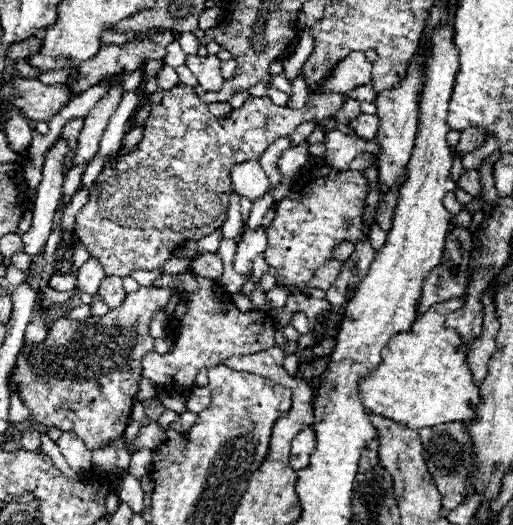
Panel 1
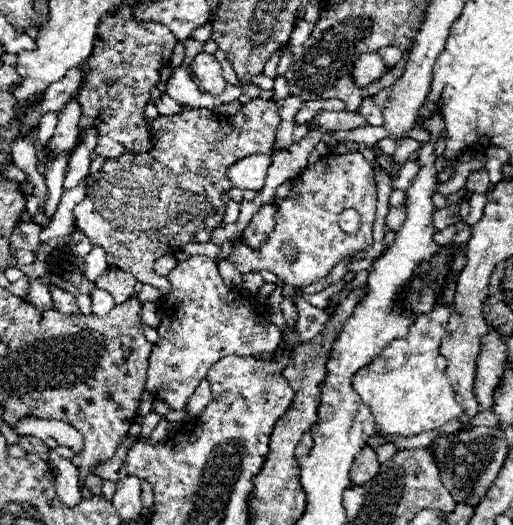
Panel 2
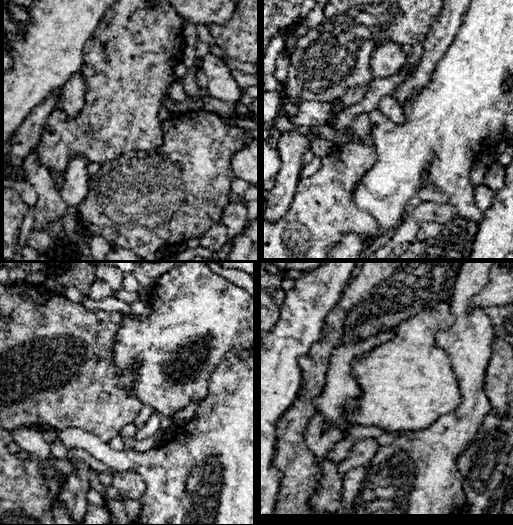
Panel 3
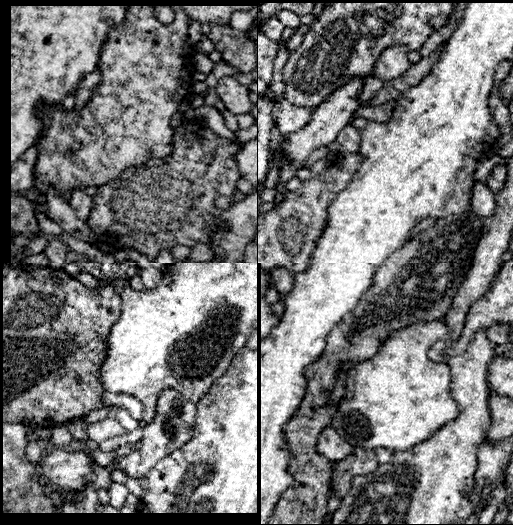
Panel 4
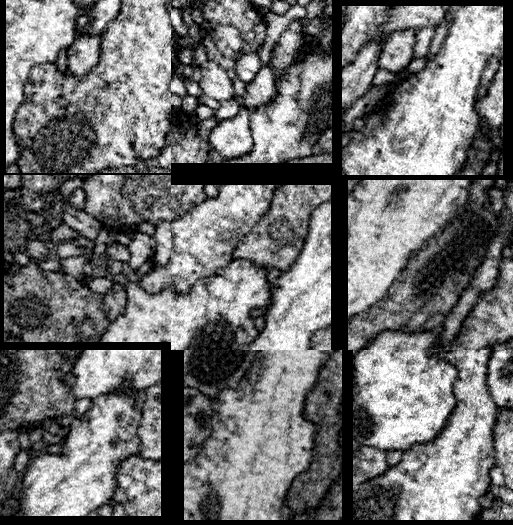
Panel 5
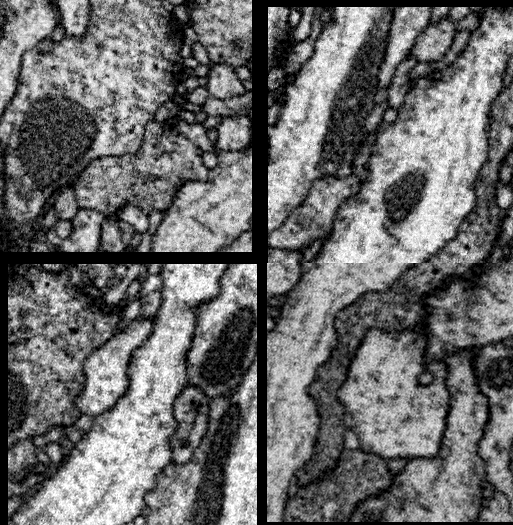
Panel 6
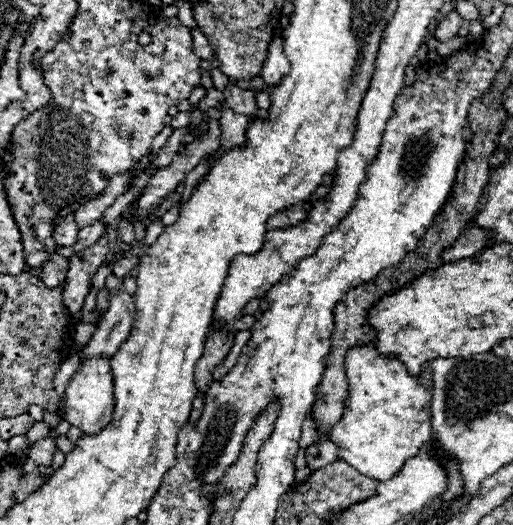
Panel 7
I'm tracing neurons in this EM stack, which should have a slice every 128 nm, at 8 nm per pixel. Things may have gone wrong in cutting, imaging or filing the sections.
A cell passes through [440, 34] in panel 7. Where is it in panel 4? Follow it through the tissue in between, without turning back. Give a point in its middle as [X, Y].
[390, 66]

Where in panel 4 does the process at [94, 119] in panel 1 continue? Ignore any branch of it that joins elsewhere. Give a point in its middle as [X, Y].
[83, 203]

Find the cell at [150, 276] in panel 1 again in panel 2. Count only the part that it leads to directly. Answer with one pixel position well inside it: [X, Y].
[163, 267]

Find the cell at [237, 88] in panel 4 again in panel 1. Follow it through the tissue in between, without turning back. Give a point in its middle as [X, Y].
[207, 68]

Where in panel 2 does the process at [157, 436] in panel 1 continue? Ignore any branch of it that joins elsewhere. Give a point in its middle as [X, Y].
[114, 469]

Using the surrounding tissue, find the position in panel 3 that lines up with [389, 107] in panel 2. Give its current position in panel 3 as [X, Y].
[396, 102]

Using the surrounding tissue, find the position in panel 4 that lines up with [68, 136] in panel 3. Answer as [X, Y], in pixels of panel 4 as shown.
[75, 144]

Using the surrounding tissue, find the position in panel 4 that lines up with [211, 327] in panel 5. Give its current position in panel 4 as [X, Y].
[225, 305]

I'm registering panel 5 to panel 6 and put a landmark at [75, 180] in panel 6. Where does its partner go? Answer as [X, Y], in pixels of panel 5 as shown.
[83, 183]

